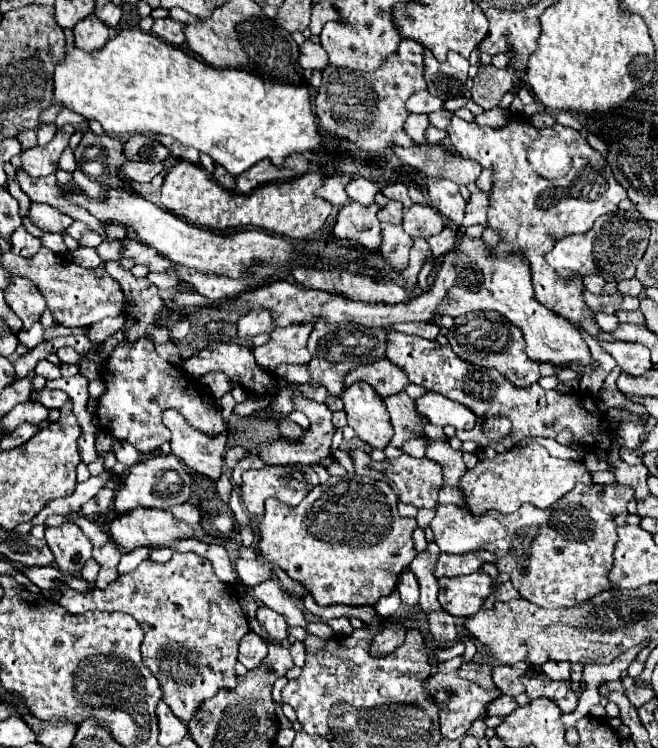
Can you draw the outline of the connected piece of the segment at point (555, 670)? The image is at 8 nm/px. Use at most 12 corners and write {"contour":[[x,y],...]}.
{"contour":[[569,663],[541,665],[541,671],[553,681],[567,681]]}

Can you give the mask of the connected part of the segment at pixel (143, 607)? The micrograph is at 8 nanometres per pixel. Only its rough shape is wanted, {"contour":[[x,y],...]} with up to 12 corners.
{"contour":[[197,553],[143,561],[73,614],[123,611],[143,665],[189,723],[237,687],[249,621]]}

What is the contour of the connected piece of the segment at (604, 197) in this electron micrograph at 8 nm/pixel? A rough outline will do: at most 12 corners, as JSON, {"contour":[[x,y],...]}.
{"contour":[[453,115],[461,157],[493,171],[495,253],[521,251],[535,299],[601,329],[581,277],[545,253],[627,191],[571,127]]}

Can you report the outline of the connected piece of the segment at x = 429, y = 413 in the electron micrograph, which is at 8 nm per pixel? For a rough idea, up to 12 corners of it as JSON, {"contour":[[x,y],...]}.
{"contour":[[437,393],[415,399],[431,425],[471,429],[475,415]]}

